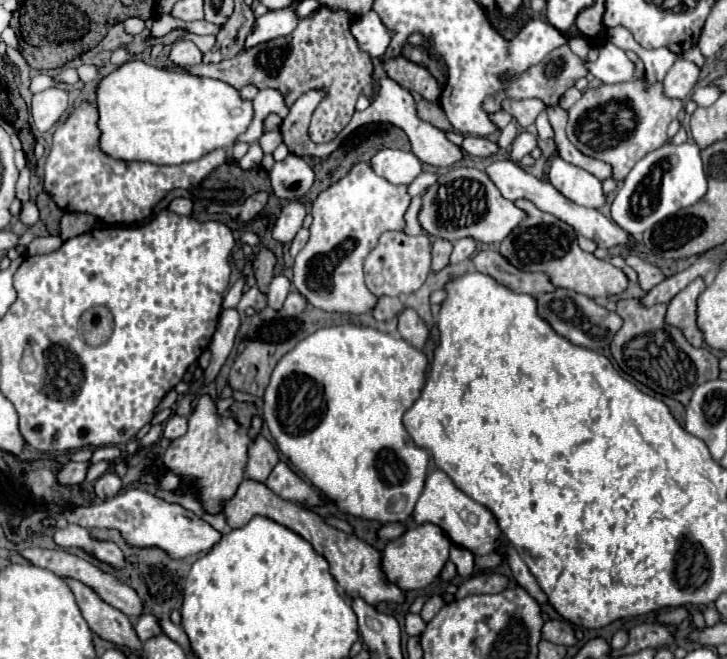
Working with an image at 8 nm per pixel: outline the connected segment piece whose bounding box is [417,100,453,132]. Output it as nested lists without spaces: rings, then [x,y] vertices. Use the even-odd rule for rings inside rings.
[[[419,100],[417,102],[417,116],[429,124],[433,124],[435,128],[443,130],[443,132],[449,132],[453,130],[453,126],[449,124],[445,112],[441,110],[441,106],[437,102],[429,102],[429,100]]]

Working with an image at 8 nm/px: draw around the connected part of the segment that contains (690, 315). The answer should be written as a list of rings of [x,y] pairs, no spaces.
[[[693,280],[685,290],[681,290],[667,306],[667,314],[665,314],[665,322],[679,328],[685,336],[685,340],[693,346],[703,346],[703,336],[695,324],[695,300],[697,296],[703,292],[705,282]]]

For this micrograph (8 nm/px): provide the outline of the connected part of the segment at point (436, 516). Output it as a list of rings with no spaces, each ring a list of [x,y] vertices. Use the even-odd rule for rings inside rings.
[[[435,468],[425,480],[423,494],[417,500],[415,510],[413,510],[413,520],[415,520],[415,524],[431,522],[431,524],[437,524],[439,528],[443,528],[443,532],[449,536],[449,540],[455,546],[463,546],[473,554],[477,572],[497,568],[505,562],[505,554],[501,550],[507,542],[503,540],[503,532],[501,532],[493,512],[487,506],[471,500],[465,492],[461,492],[451,482],[451,478],[439,468]]]

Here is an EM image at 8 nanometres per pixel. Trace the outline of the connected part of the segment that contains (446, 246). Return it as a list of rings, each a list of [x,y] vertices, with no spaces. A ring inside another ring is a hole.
[[[435,240],[433,242],[433,272],[439,272],[449,264],[451,248],[453,248],[453,244],[447,240]]]

